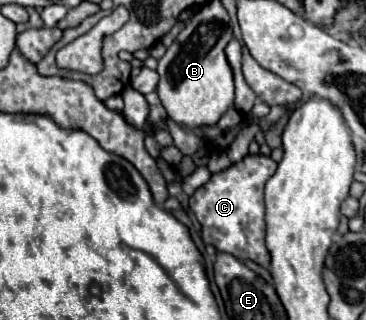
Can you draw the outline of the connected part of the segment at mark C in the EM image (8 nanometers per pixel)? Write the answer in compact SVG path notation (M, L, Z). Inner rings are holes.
M248 154L240 162L232 164L230 168L226 168L218 174L212 174L210 180L190 196L188 204L190 204L190 210L194 212L196 220L202 226L200 234L202 234L204 244L212 244L218 252L234 254L240 260L252 260L264 268L270 266L270 254L264 244L264 230L266 230L266 224L264 224L264 184L270 180L270 176L276 172L276 168L278 168L278 164L270 156Z

